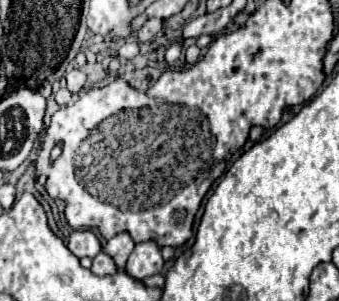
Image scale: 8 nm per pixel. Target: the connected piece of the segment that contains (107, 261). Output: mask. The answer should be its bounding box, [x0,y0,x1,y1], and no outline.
[91,251,117,275]

